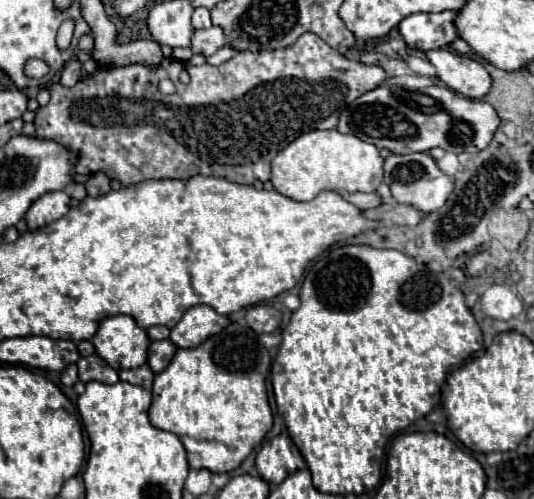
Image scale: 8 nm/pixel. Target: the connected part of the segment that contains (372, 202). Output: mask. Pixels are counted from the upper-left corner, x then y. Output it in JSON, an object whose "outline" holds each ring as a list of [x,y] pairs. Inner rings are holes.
{"outline":[[[372,191],[372,193],[342,193],[342,197],[346,199],[346,201],[350,201],[352,205],[356,205],[358,209],[374,209],[374,207],[378,207],[378,205],[382,205],[382,199],[380,199],[380,195],[376,193],[376,191]]]}

